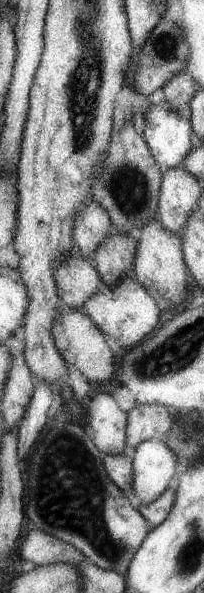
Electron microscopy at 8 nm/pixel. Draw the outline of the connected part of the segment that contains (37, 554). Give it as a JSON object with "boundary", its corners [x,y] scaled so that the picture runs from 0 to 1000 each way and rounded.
{"boundary":[[[172,889],[123,904],[123,912],[103,917],[98,926],[103,941],[152,944],[181,954],[270,949],[382,953],[422,941],[368,919],[201,897]]]}

